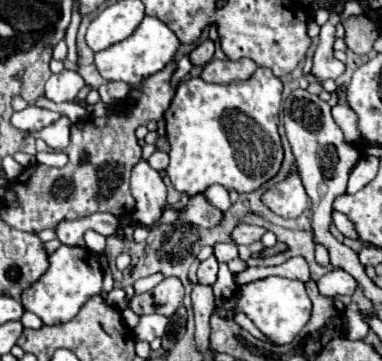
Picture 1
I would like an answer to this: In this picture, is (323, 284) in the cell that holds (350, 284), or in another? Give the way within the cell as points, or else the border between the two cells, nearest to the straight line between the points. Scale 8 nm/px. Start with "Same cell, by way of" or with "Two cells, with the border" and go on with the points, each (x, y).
Same cell, by way of (336, 283)

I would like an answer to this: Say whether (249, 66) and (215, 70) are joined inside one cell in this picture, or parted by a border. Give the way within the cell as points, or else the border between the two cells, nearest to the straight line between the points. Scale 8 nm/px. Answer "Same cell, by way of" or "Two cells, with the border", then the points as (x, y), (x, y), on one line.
Same cell, by way of (232, 75)

